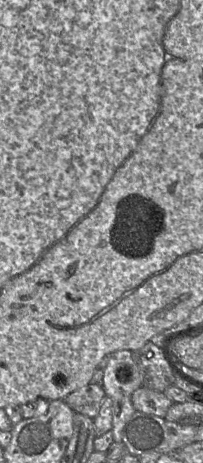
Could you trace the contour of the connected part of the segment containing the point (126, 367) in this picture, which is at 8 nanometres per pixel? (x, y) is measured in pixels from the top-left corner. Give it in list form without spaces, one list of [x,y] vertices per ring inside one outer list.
[[[131,350],[110,354],[104,372],[102,387],[113,402],[112,433],[115,442],[123,442],[123,429],[136,411],[132,394],[143,385],[143,378]]]

